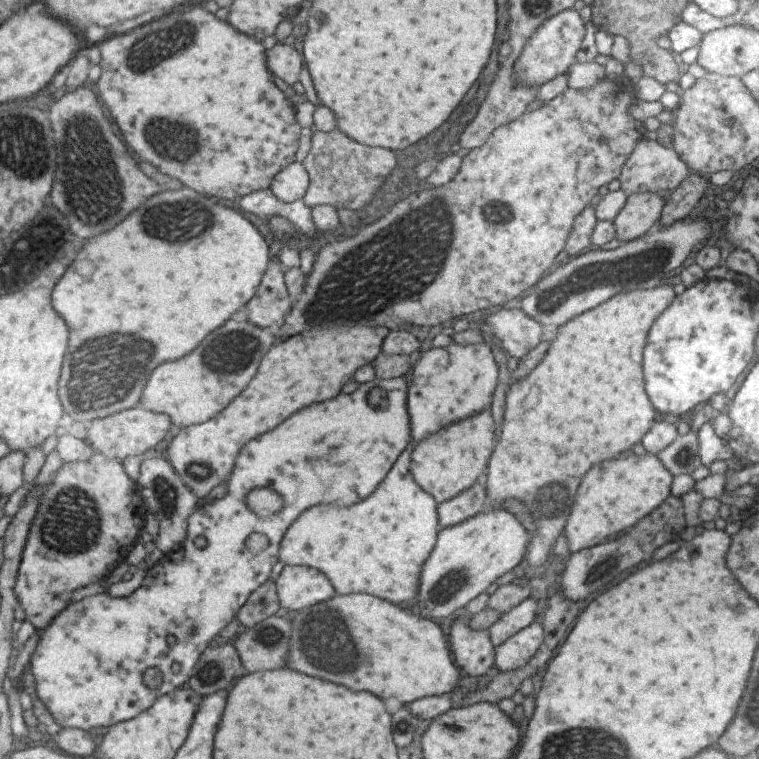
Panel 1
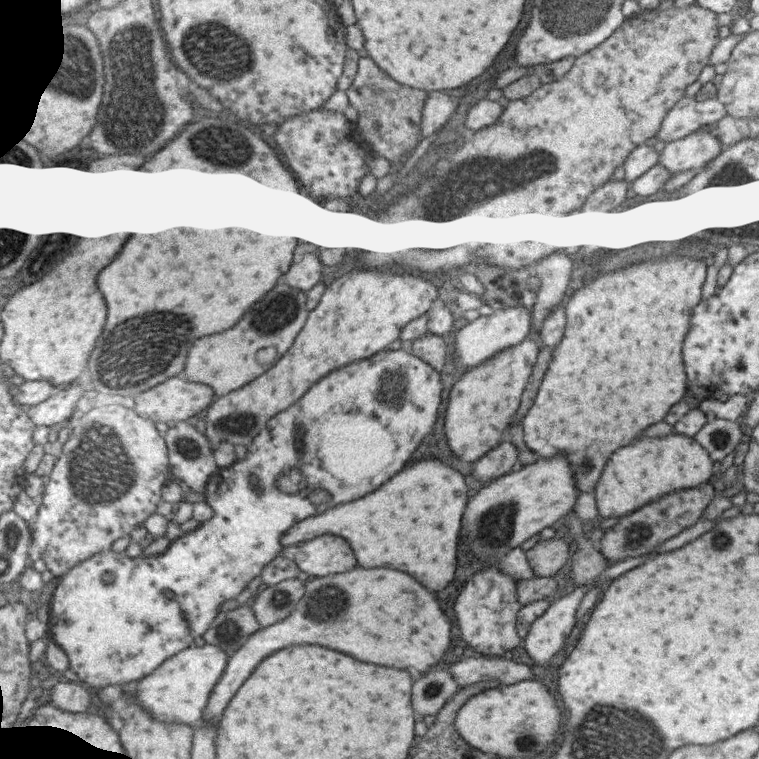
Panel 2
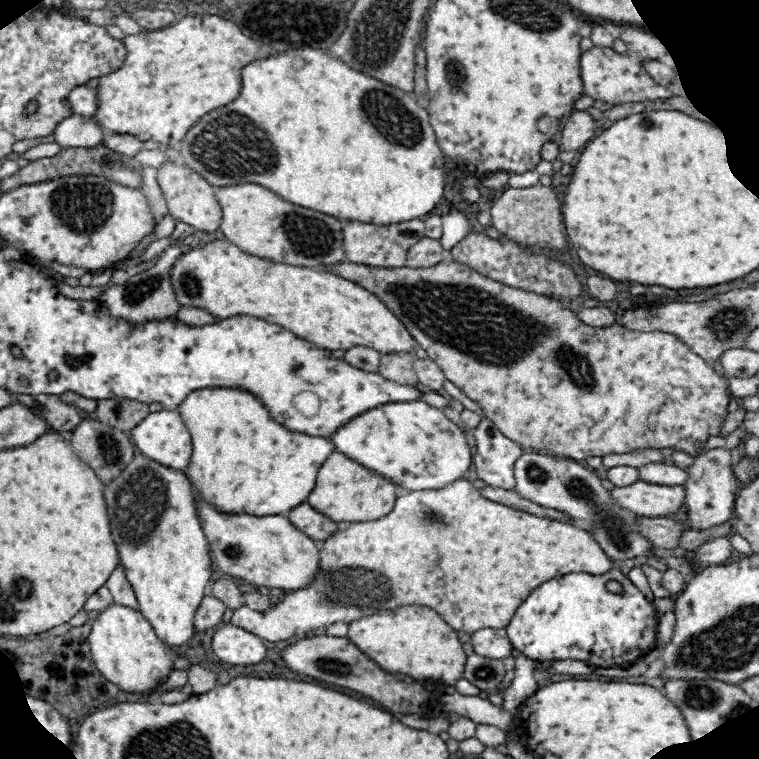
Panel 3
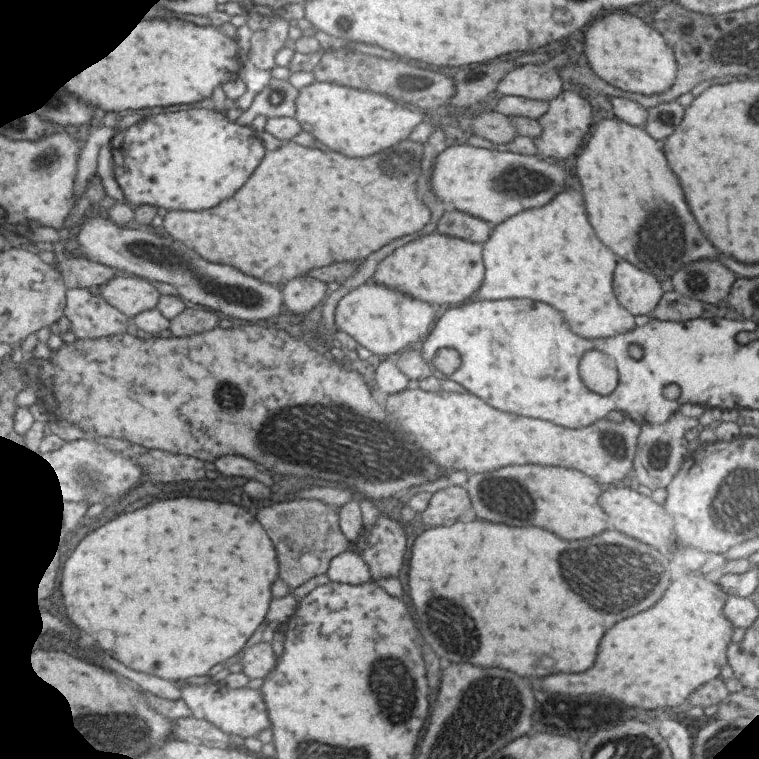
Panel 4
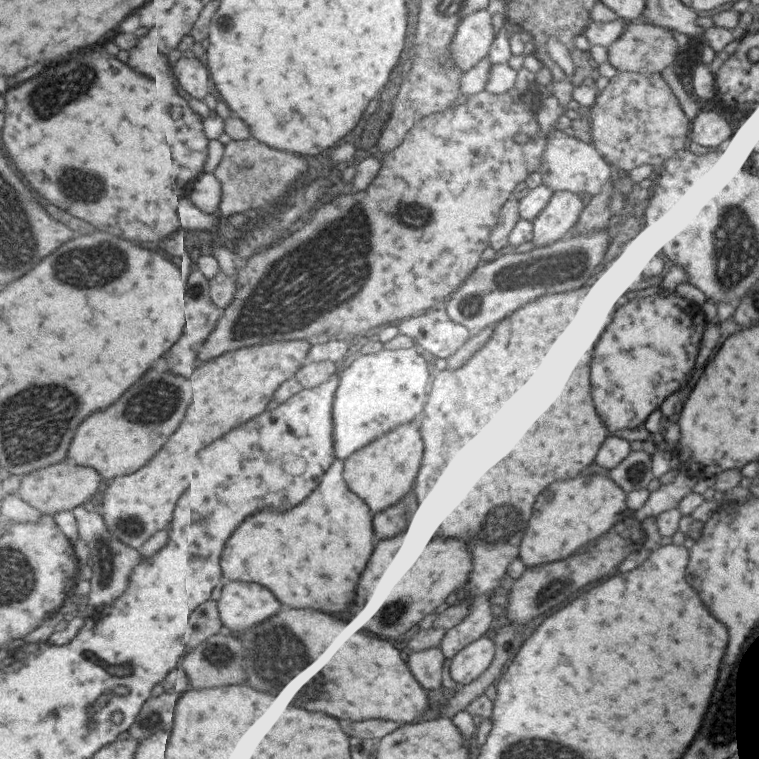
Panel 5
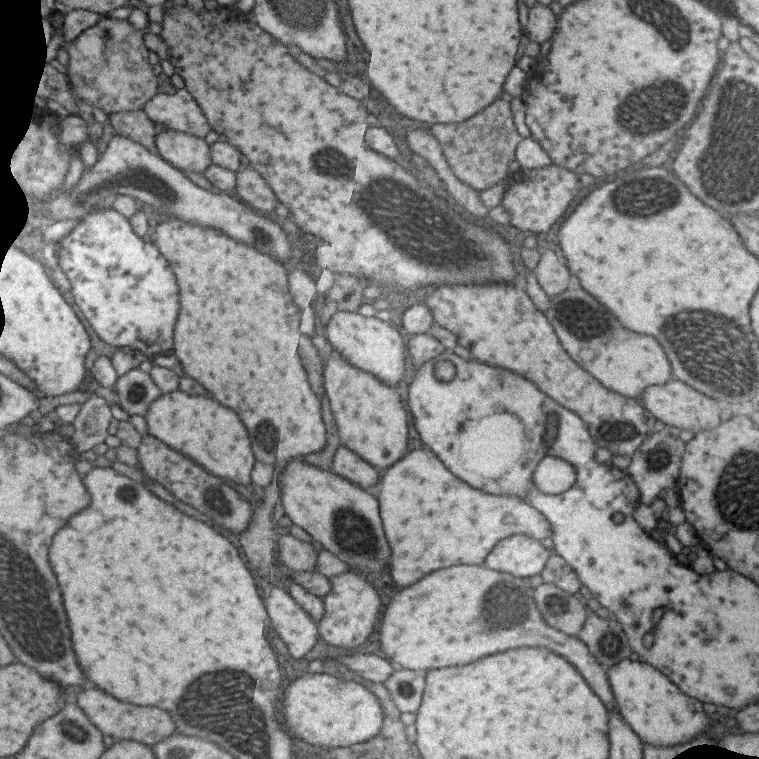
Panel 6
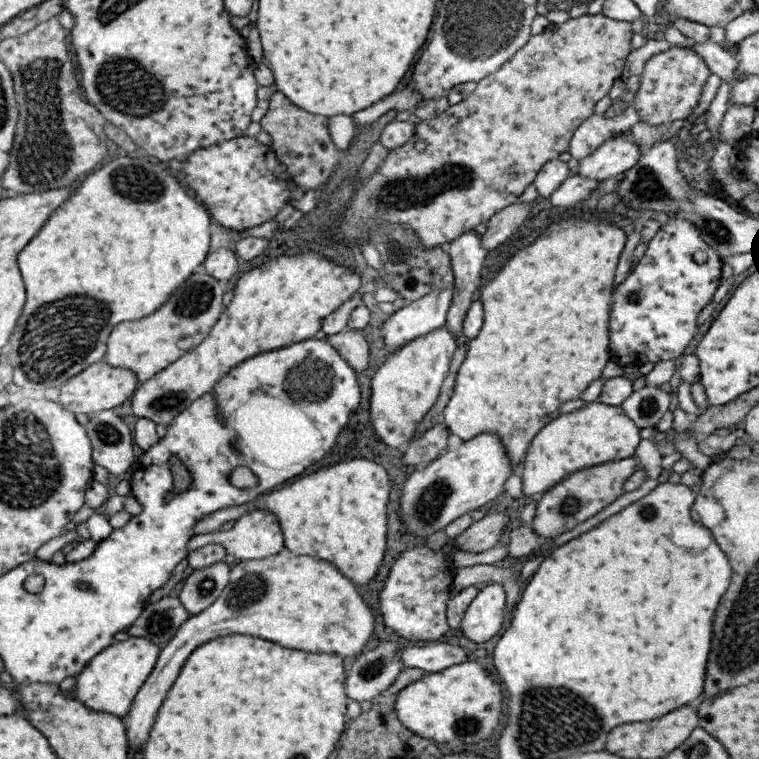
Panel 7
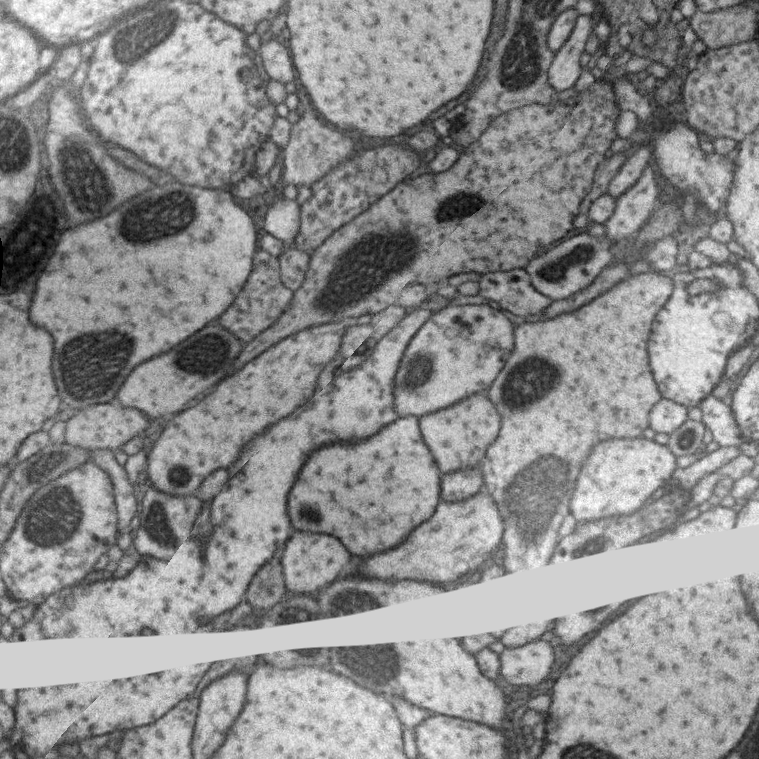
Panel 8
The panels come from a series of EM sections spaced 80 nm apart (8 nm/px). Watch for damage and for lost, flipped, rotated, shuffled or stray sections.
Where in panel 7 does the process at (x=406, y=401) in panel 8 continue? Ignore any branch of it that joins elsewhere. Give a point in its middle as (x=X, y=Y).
(x=421, y=317)

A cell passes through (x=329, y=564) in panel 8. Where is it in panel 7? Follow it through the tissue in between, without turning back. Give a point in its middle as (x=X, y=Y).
(x=255, y=536)

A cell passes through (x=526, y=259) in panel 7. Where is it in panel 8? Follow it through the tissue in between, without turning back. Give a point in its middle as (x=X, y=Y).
(x=587, y=377)

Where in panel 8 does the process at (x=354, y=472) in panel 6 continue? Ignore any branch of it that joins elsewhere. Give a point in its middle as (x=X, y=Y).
(x=455, y=487)

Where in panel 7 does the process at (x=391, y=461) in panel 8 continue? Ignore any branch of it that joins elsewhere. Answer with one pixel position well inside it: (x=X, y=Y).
(x=339, y=514)

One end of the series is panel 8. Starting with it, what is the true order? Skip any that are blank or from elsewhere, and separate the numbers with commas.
8, 3, 5, 1, 4, 6, 2, 7

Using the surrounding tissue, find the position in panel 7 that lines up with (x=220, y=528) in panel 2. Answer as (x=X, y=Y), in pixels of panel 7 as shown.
(x=145, y=518)

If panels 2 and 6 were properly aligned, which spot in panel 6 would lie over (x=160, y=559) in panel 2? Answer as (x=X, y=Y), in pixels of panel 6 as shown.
(x=680, y=574)

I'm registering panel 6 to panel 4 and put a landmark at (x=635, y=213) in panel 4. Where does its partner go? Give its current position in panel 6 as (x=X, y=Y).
(x=461, y=608)

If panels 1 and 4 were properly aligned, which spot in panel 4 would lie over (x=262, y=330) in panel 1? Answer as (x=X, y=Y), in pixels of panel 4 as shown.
(x=475, y=490)

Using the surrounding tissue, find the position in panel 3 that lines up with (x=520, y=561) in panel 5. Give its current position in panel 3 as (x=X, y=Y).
(x=350, y=627)

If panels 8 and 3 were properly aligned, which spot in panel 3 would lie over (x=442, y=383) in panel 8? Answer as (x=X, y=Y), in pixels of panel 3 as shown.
(x=376, y=452)

